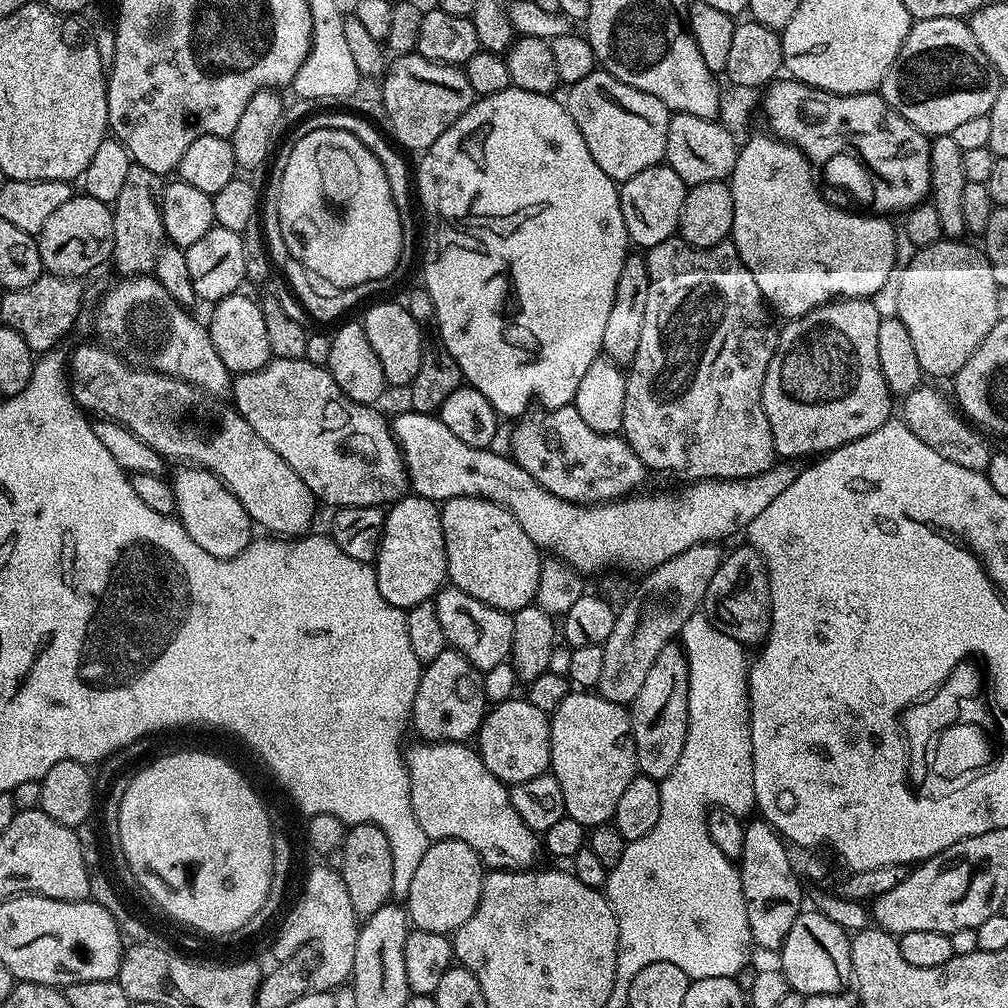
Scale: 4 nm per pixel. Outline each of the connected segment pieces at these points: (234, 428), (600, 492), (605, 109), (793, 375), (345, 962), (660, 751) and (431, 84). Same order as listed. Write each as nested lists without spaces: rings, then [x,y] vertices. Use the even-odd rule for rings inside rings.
[[[95,343],[78,345],[72,356],[70,352],[66,364],[66,379],[72,389],[72,397],[81,410],[93,417],[113,420],[115,424],[126,426],[126,430],[146,442],[146,446],[154,449],[165,461],[180,460],[176,462],[213,472],[232,491],[234,498],[242,502],[242,510],[246,510],[253,525],[260,527],[261,524],[268,531],[265,533],[280,538],[300,538],[311,529],[308,527],[316,516],[318,501],[310,486],[306,486],[306,482],[302,482],[302,478],[298,478],[298,474],[294,474],[294,470],[290,470],[290,466],[286,466],[286,462],[282,462],[282,458],[278,458],[278,454],[274,454],[274,450],[270,450],[270,446],[266,446],[266,442],[254,434],[250,422],[243,420],[231,403],[210,396],[185,380],[137,368],[111,347]]]
[[[571,406],[541,413],[541,416],[525,415],[517,423],[521,424],[512,432],[510,455],[518,466],[522,466],[522,470],[526,470],[526,474],[530,474],[530,478],[537,480],[550,494],[571,504],[606,504],[633,495],[639,489],[636,487],[650,476],[649,469],[640,461],[638,454],[634,454],[623,435],[590,430],[590,426],[586,426],[586,421],[578,415],[578,410]]]
[[[595,70],[587,74],[581,81],[567,85],[568,100],[566,107],[570,118],[578,126],[582,138],[586,142],[586,150],[602,166],[602,170],[610,179],[623,182],[634,178],[641,170],[650,170],[650,166],[661,163],[664,160],[666,150],[666,130],[668,129],[668,107],[658,98],[646,94],[642,90],[634,90],[634,86],[626,86],[626,82],[618,82],[608,72]]]
[[[841,298],[839,300],[833,300],[831,304],[824,304],[820,308],[815,308],[815,310],[813,310],[810,314],[799,316],[799,318],[796,320],[789,320],[783,325],[785,328],[781,327],[779,329],[778,339],[776,341],[776,349],[774,350],[774,358],[770,358],[770,366],[766,370],[766,378],[764,379],[764,385],[762,386],[762,406],[766,410],[766,422],[770,422],[770,434],[774,438],[774,446],[776,447],[777,457],[796,458],[792,456],[812,456],[808,458],[816,458],[821,454],[833,452],[835,448],[840,448],[844,444],[854,442],[858,438],[866,438],[866,434],[870,434],[874,430],[878,430],[884,424],[888,423],[890,419],[890,413],[888,413],[888,411],[891,410],[894,400],[888,391],[888,387],[886,386],[886,378],[882,378],[882,366],[878,366],[878,326],[880,325],[880,322],[881,319],[872,305],[871,299],[865,298],[863,300],[846,300]]]
[[[327,866],[312,868],[304,880],[300,901],[289,910],[272,952],[277,961],[282,961],[300,948],[315,948],[318,959],[312,975],[312,988],[317,992],[330,992],[341,987],[351,977],[359,932],[358,917],[354,914],[346,882],[340,877],[339,871]]]
[[[676,642],[662,646],[658,658],[654,658],[654,666],[650,666],[646,674],[642,690],[638,690],[638,698],[634,698],[630,705],[639,775],[649,776],[659,782],[666,779],[674,766],[678,766],[678,758],[682,758],[682,746],[686,746],[689,690],[690,670],[683,648]]]
[[[417,51],[397,56],[387,65],[380,92],[384,116],[392,127],[391,139],[401,149],[413,148],[416,154],[427,150],[438,134],[445,132],[474,103],[463,67],[430,62]]]

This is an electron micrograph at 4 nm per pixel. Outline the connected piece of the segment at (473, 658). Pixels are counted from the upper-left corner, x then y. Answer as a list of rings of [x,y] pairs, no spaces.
[[[451,586],[441,588],[434,597],[434,603],[438,610],[438,622],[442,622],[442,634],[446,634],[449,645],[481,672],[489,672],[511,657],[514,622],[509,613],[478,602],[478,598],[470,598],[470,594]]]

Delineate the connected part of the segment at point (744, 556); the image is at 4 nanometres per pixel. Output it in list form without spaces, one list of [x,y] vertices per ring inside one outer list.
[[[743,547],[729,551],[720,561],[714,578],[710,578],[710,586],[706,586],[702,612],[710,623],[722,630],[722,634],[730,634],[730,638],[745,646],[760,646],[768,639],[772,628],[770,578],[764,557],[758,549]]]

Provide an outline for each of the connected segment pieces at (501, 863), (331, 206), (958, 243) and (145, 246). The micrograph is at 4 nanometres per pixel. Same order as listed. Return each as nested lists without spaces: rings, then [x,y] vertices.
[[[442,740],[439,742],[416,742],[412,749],[407,749],[406,763],[408,766],[408,777],[410,778],[410,802],[414,810],[414,818],[418,818],[418,826],[422,826],[422,830],[426,830],[429,841],[433,840],[457,840],[458,842],[466,842],[466,846],[470,846],[470,850],[474,850],[480,856],[480,860],[489,869],[495,870],[522,870],[523,868],[533,867],[537,863],[536,860],[542,856],[542,840],[537,833],[530,830],[530,826],[526,826],[526,822],[522,822],[522,818],[518,818],[518,810],[514,810],[514,802],[510,802],[509,785],[504,784],[498,778],[494,778],[494,774],[490,774],[490,770],[486,770],[486,766],[482,762],[479,751],[471,743],[457,742],[455,740]]]
[[[346,130],[316,131],[316,136],[296,142],[296,152],[288,160],[288,172],[284,172],[278,190],[278,222],[288,255],[333,289],[381,282],[395,270],[404,248],[405,221],[394,206],[382,164]]]
[[[941,238],[927,247],[921,247],[909,264],[899,269],[895,286],[898,292],[898,310],[896,317],[906,326],[911,342],[918,357],[918,366],[925,377],[948,376],[954,378],[970,354],[982,346],[982,338],[994,330],[1001,319],[998,310],[999,282],[990,270],[990,262],[979,247],[971,248],[963,239]]]
[[[133,163],[129,172],[126,173],[125,182],[121,187],[121,193],[112,205],[114,218],[114,246],[112,248],[112,264],[120,272],[119,275],[130,277],[147,275],[155,269],[157,254],[164,246],[165,235],[162,226],[159,194],[163,188],[162,178],[152,170],[147,170],[141,164]]]

